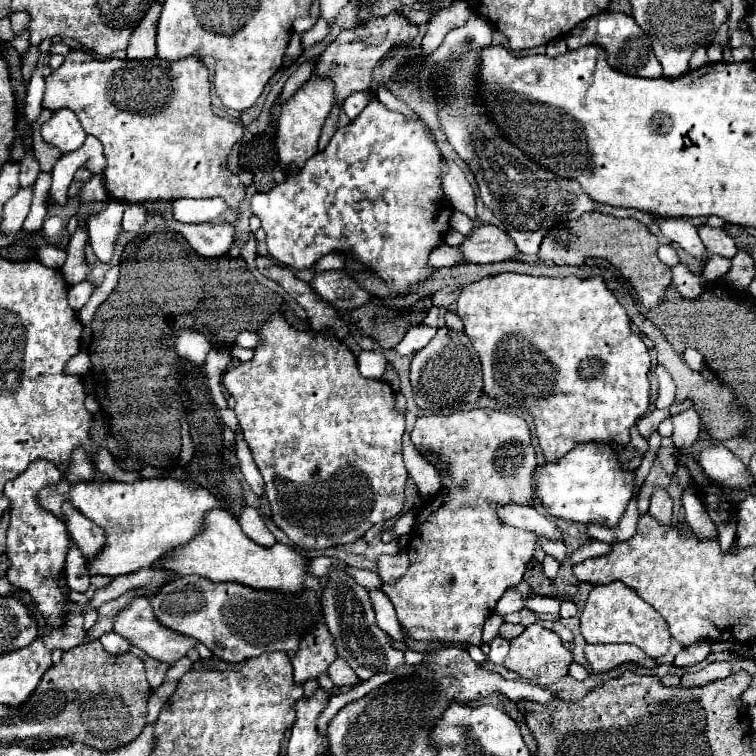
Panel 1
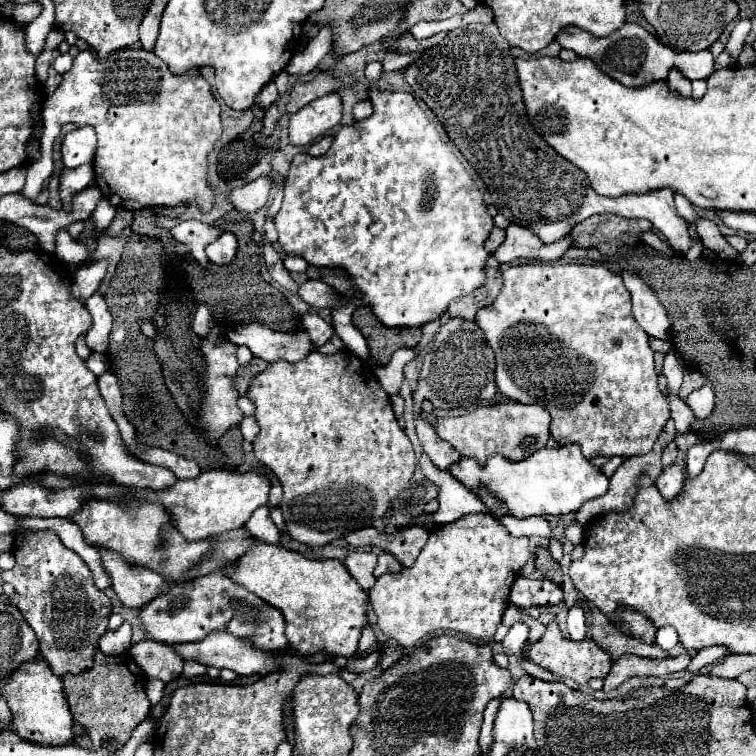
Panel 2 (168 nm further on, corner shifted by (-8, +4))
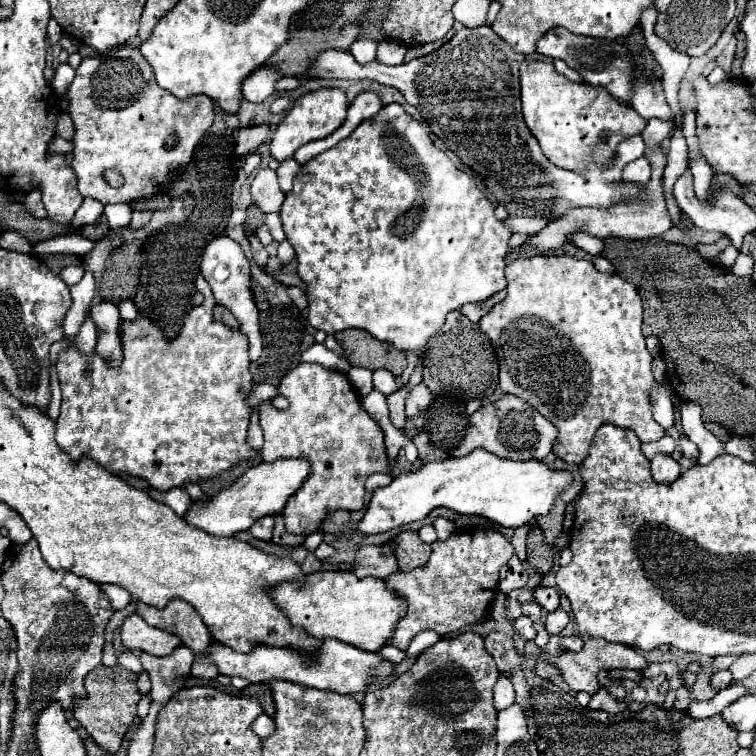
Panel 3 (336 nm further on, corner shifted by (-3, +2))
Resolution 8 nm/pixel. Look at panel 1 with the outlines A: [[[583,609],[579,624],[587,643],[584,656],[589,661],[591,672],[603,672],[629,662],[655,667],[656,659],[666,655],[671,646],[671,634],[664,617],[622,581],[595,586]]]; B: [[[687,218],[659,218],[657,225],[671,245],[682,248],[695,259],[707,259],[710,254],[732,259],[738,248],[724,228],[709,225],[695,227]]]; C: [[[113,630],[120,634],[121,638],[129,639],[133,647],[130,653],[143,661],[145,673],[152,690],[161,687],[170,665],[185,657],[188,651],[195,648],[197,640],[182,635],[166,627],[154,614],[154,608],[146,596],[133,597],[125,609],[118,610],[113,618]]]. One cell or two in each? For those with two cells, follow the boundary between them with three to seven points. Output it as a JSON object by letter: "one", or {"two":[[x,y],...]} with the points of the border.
{"A":{"two":[[587,644],[634,644],[655,660]]},"B":{"two":[[697,227],[700,239],[709,254]]},"C":{"two":[[133,646],[141,648],[151,656],[169,665]]}}

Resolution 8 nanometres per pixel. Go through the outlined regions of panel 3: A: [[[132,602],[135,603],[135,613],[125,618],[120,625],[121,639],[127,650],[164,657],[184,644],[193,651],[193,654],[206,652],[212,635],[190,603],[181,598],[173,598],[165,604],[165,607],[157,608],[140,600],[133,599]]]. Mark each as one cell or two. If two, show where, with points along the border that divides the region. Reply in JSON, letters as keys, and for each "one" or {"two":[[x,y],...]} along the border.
{"A":{"two":[[135,613],[138,613],[151,625],[175,633],[182,643]]}}

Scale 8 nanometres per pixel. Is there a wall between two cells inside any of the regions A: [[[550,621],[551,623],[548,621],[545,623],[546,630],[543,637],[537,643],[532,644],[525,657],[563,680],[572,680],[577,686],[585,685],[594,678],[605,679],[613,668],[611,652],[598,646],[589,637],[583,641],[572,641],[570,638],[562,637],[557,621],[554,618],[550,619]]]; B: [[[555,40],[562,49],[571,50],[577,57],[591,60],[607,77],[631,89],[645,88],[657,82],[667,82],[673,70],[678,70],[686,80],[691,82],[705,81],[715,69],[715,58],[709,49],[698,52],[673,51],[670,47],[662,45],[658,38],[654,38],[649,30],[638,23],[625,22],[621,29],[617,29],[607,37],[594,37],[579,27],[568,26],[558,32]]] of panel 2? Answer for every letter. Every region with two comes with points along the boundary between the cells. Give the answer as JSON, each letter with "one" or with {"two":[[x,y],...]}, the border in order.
{"A":"one","B":"one"}

